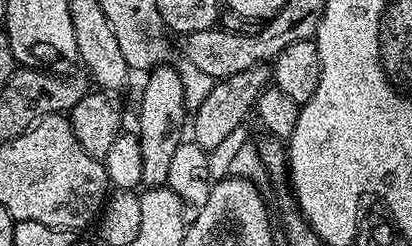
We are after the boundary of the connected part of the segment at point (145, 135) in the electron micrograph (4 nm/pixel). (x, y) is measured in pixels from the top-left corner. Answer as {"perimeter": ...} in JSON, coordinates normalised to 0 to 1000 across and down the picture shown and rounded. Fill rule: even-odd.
{"perimeter":[[[415,268],[379,272],[354,313],[357,346],[350,350],[347,394],[337,407],[333,565],[342,593],[342,736],[357,764],[403,752],[420,622],[447,565],[449,508],[459,488],[454,374],[444,362],[444,325],[420,280],[405,272]]]}

